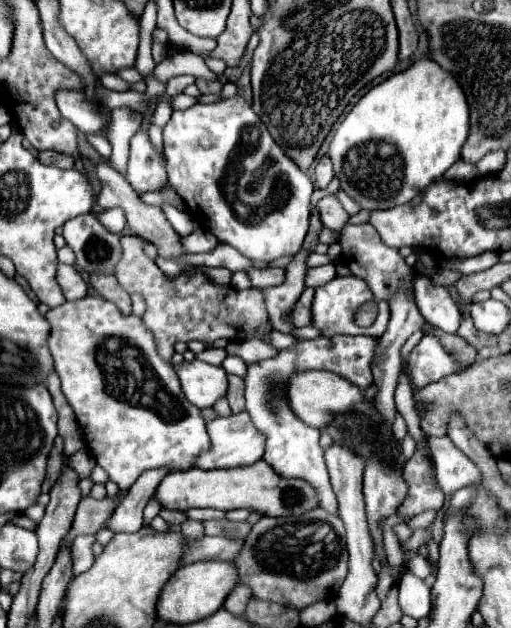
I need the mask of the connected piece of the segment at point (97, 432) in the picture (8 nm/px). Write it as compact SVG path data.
M84 296L84 298L80 298L80 300L64 302L64 304L56 306L56 308L52 308L52 310L46 314L46 318L48 318L50 326L52 326L48 346L50 346L50 352L52 352L54 362L56 362L56 374L58 374L60 380L62 380L62 392L64 392L68 404L72 406L72 410L74 410L74 414L76 414L76 420L78 420L78 424L80 424L80 430L82 430L82 434L84 434L84 438L86 438L86 444L88 444L90 452L94 454L96 462L108 472L110 480L114 480L120 490L128 490L144 470L150 470L150 468L190 470L190 468L194 468L196 462L198 462L198 456L200 456L204 450L210 450L210 436L208 436L208 432L206 432L206 420L204 420L200 408L192 406L192 404L186 400L186 396L184 396L184 392L182 392L182 388L180 388L180 378L178 378L178 374L176 374L176 368L174 368L170 362L166 362L166 360L158 354L156 344L154 344L154 334L144 326L142 318L140 318L140 316L134 316L134 314L124 316L124 314L118 310L116 304L112 304L112 302L108 302L108 300L100 298L100 296Z

